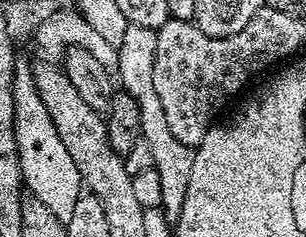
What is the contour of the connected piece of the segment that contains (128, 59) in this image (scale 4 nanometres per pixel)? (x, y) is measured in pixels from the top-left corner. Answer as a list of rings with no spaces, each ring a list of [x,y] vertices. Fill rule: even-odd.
[[[129,24],[122,43],[117,48],[116,75],[120,77],[121,88],[138,103],[141,115],[141,138],[151,153],[154,166],[160,177],[161,209],[169,220],[175,221],[181,215],[185,203],[186,189],[189,187],[190,174],[194,167],[193,148],[174,139],[170,127],[166,124],[166,113],[154,91],[153,65],[154,52],[157,50],[157,37],[153,29]]]

